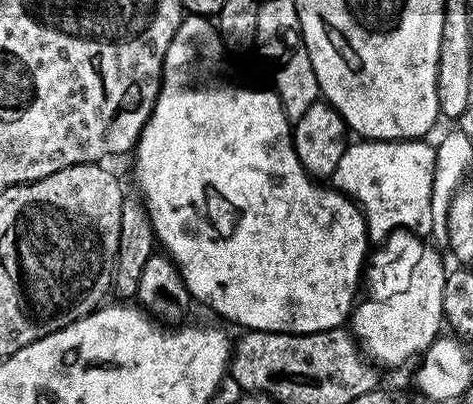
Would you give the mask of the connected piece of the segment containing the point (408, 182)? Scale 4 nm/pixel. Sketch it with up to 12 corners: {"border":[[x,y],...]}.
{"border":[[356,142],[330,183],[369,240],[431,236],[435,146]]}

